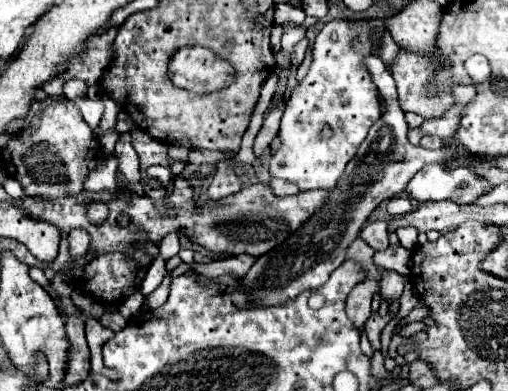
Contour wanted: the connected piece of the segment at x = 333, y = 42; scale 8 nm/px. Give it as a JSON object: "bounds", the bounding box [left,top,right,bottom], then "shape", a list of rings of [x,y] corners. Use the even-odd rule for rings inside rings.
{"bounds":[269,20,379,190],"shape":[[[333,20],[323,26],[323,30],[317,34],[315,44],[313,44],[313,62],[311,68],[305,76],[305,80],[295,86],[287,100],[287,108],[281,120],[281,130],[279,130],[279,140],[281,148],[271,156],[269,164],[269,174],[275,178],[289,180],[299,186],[299,190],[331,190],[335,188],[337,180],[341,178],[347,162],[355,156],[359,144],[365,140],[369,128],[379,120],[379,100],[377,100],[377,88],[371,82],[369,72],[365,70],[363,58],[369,54],[375,54],[377,46],[377,36],[371,36],[371,22],[343,22],[343,20]],[[329,126],[331,136],[329,138],[319,138],[321,128]]]}

